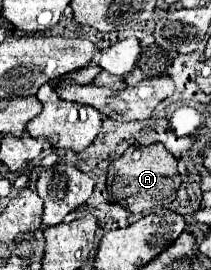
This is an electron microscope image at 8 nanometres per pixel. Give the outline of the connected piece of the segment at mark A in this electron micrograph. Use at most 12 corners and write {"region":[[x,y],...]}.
{"region":[[157,142],[107,170],[109,202],[131,214],[169,206],[177,160]]}

